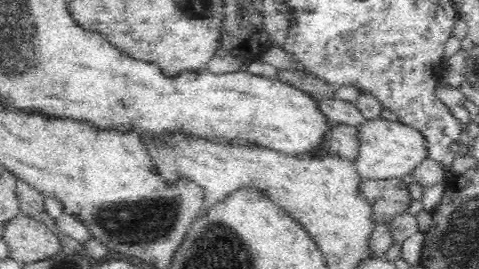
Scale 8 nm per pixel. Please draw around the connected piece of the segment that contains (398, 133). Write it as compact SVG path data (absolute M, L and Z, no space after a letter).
M385 118L368 119L361 127L361 154L355 160L364 178L402 179L414 174L431 157L429 141L420 128Z

